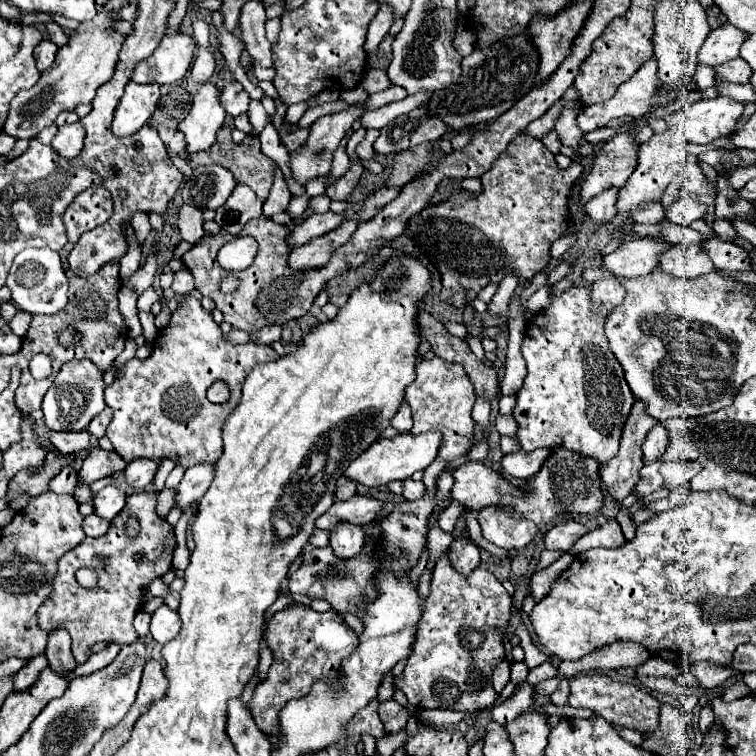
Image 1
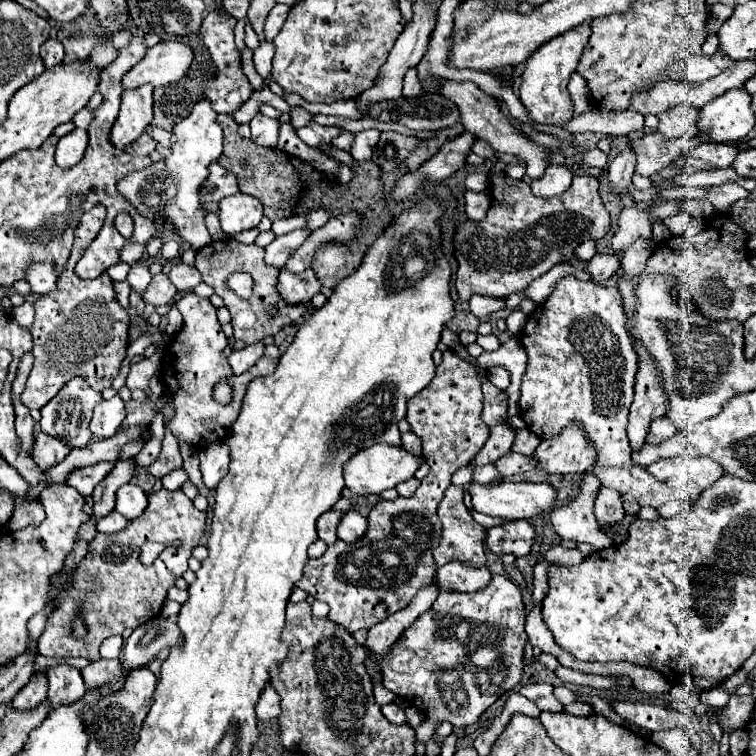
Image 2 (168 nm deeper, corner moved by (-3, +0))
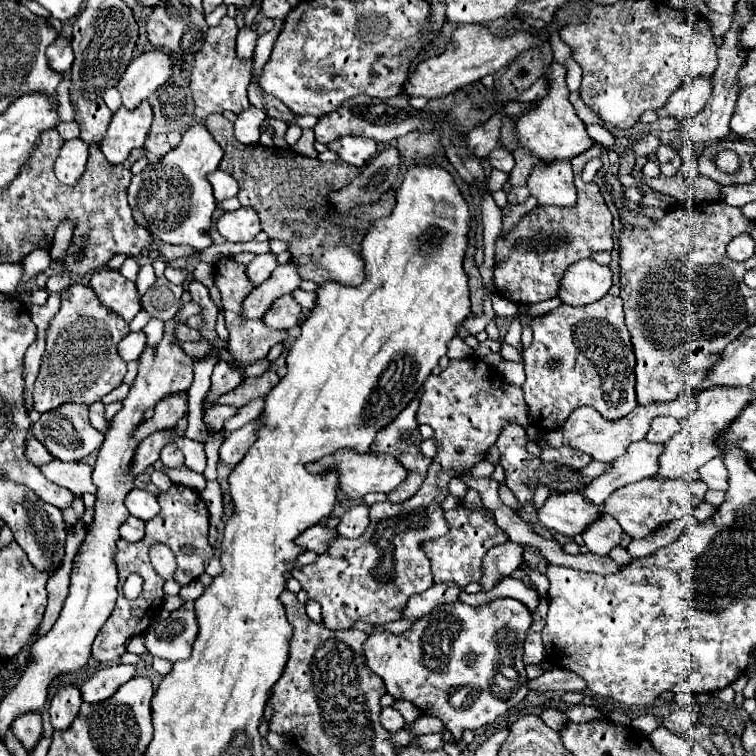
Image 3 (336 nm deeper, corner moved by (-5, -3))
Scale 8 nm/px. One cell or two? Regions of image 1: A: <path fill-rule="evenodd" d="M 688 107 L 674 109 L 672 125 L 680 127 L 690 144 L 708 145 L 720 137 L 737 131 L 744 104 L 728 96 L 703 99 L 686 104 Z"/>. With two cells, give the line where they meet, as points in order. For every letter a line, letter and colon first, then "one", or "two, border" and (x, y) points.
A: one

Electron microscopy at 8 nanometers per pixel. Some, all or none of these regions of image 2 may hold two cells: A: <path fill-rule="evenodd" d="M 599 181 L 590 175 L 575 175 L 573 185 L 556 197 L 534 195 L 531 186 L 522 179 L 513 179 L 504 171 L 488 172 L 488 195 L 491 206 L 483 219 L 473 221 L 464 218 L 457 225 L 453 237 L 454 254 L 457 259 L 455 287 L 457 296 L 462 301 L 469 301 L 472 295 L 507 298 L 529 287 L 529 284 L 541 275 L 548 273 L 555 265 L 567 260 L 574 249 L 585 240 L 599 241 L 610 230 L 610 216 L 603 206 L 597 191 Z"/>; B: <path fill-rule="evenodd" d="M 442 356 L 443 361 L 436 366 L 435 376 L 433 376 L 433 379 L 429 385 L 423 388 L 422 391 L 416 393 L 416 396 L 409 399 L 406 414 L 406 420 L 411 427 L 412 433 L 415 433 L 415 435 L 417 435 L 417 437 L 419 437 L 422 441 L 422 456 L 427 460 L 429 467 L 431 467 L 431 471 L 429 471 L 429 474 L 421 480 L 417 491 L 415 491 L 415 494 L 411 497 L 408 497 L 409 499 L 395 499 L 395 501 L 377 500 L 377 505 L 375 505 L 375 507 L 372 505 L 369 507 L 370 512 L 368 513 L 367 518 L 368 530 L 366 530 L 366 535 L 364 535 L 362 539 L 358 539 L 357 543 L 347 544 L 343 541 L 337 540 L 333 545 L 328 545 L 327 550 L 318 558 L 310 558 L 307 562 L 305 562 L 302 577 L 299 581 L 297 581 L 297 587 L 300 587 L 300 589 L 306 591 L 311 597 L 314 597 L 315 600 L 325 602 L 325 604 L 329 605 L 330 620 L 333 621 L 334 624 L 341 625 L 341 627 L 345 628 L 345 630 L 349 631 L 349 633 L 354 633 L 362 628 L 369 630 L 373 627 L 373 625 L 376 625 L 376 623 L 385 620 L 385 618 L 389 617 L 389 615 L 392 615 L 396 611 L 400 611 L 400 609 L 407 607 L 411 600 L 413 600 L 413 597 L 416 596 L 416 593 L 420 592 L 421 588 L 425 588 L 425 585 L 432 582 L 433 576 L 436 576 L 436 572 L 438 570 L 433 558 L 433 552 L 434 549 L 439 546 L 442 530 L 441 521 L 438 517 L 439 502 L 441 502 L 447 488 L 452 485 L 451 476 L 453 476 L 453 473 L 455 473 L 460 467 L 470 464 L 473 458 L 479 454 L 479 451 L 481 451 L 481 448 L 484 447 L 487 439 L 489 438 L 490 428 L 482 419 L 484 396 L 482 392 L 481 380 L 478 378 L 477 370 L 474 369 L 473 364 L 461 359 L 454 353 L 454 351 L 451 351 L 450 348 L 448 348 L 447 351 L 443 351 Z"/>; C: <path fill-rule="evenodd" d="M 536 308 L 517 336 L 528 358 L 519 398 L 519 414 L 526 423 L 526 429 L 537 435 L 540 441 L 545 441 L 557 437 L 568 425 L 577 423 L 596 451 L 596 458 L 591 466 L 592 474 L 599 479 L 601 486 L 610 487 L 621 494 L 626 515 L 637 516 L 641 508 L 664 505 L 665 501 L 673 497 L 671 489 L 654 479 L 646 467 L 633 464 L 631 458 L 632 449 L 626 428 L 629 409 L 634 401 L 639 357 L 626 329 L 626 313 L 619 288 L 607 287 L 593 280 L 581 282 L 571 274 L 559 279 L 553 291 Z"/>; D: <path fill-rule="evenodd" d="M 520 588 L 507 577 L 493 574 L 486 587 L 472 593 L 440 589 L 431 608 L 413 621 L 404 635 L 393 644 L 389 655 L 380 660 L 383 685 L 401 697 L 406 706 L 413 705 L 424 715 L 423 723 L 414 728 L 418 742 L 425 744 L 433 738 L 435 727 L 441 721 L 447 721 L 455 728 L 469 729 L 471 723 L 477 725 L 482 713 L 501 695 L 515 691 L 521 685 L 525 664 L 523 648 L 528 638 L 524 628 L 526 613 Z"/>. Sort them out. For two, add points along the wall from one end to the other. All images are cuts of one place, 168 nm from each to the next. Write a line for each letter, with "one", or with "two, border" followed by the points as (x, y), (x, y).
A: one
B: one
C: one
D: one

